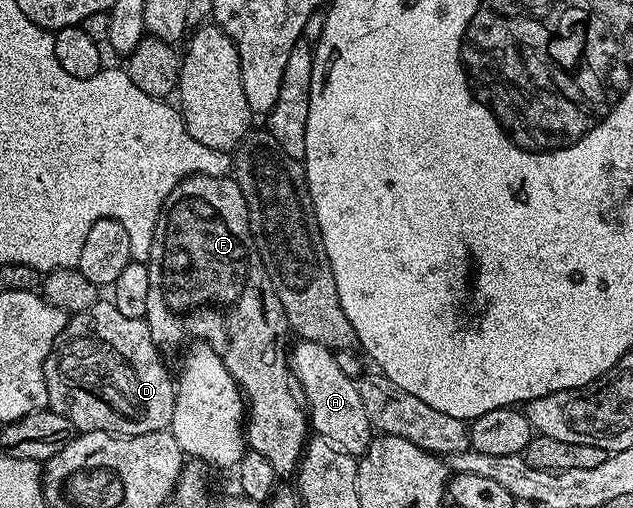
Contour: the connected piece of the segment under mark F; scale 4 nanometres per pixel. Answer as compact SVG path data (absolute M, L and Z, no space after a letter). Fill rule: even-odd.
M194 173L170 191L154 231L154 243L146 262L150 271L150 299L146 299L146 320L160 352L171 355L188 335L200 336L226 363L230 375L240 384L246 398L246 445L270 459L277 478L291 478L300 468L300 458L310 436L308 406L300 381L290 364L290 330L278 291L268 278L252 237L246 199L231 176L215 177Z

